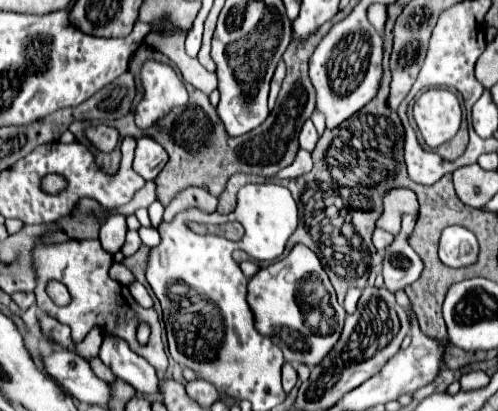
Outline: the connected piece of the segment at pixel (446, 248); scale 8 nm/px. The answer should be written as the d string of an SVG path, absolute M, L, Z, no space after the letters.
M451 225L443 231L439 241L439 257L445 265L467 267L477 261L479 243L473 231L467 231L461 225Z

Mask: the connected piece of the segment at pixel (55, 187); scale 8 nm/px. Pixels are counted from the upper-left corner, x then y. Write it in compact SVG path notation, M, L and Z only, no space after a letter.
M51 173L51 175L45 175L43 177L43 183L41 183L41 189L45 191L45 193L49 193L49 195L57 195L57 193L61 193L61 191L65 191L65 177L63 175L57 175L57 173Z

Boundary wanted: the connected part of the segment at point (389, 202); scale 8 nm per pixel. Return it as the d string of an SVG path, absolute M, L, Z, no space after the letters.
M393 189L385 195L385 211L377 221L377 227L397 235L401 231L403 215L418 215L419 203L411 189Z

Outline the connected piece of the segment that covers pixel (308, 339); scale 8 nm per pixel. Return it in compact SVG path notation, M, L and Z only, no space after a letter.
M295 245L285 259L261 269L249 281L249 307L255 313L257 331L269 335L277 343L277 347L281 347L287 361L299 361L309 367L319 365L335 347L335 343L341 337L341 325L345 321L345 309L339 305L335 289L331 287L319 257L305 245Z

